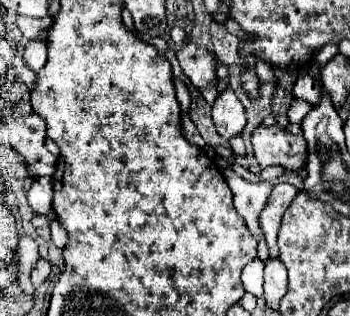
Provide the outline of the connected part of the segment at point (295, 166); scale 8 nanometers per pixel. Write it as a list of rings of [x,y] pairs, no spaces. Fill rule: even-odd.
[[[279,125],[255,127],[251,135],[257,163],[265,169],[269,165],[281,165],[287,171],[299,171],[307,161],[307,143],[301,135],[291,135]]]

